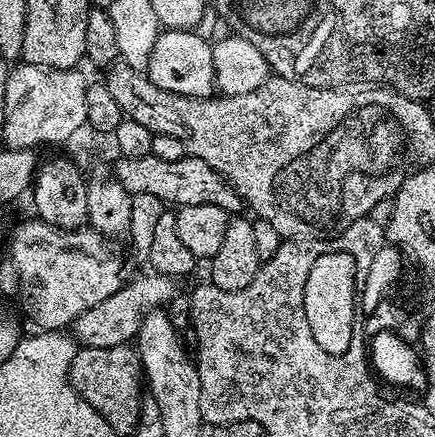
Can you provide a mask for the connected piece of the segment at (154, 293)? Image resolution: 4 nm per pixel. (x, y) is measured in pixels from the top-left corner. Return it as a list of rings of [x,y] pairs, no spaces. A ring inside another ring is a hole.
[[[146,271],[143,277],[138,277],[135,281],[127,280],[122,288],[117,289],[108,299],[96,303],[96,307],[88,307],[84,315],[74,320],[72,336],[75,342],[88,349],[130,345],[137,338],[146,314],[161,310],[170,300],[175,300],[174,285],[175,278],[153,271]]]

